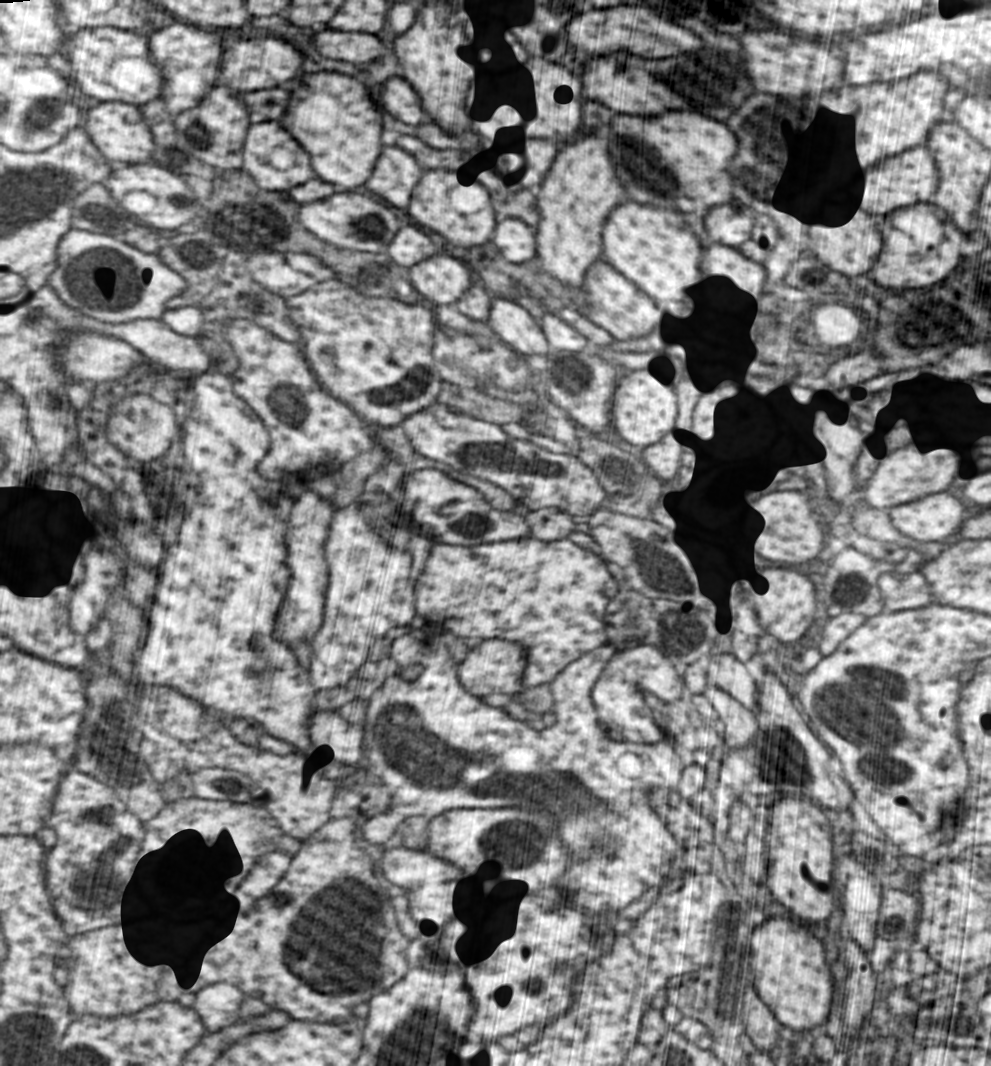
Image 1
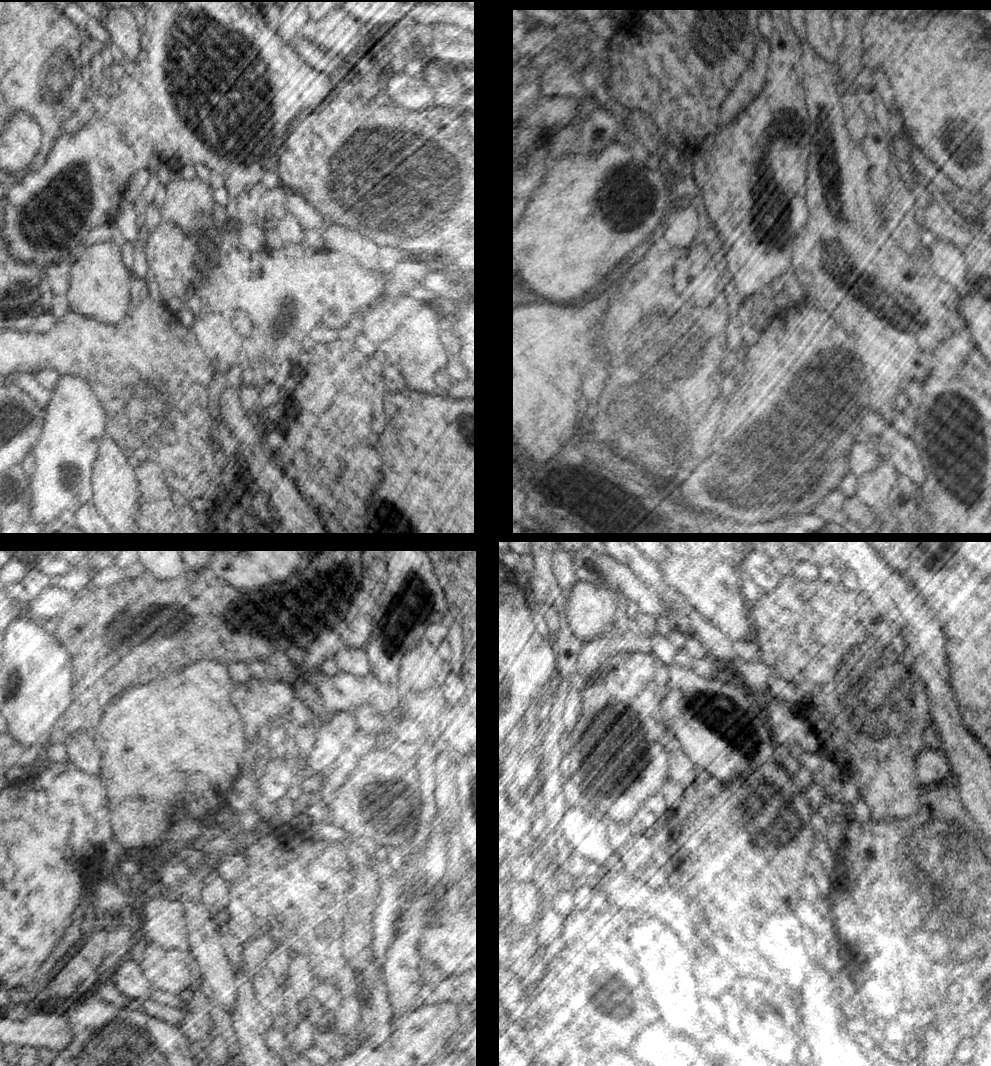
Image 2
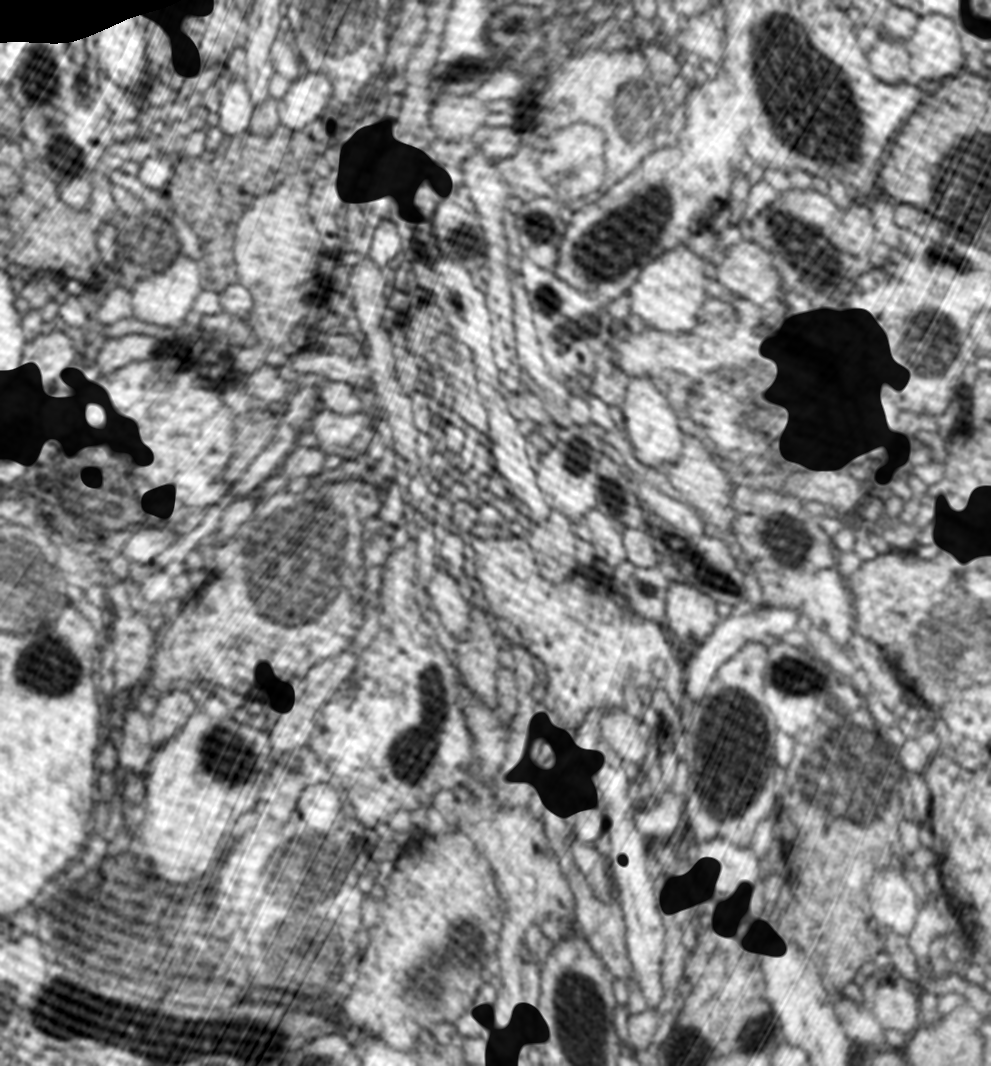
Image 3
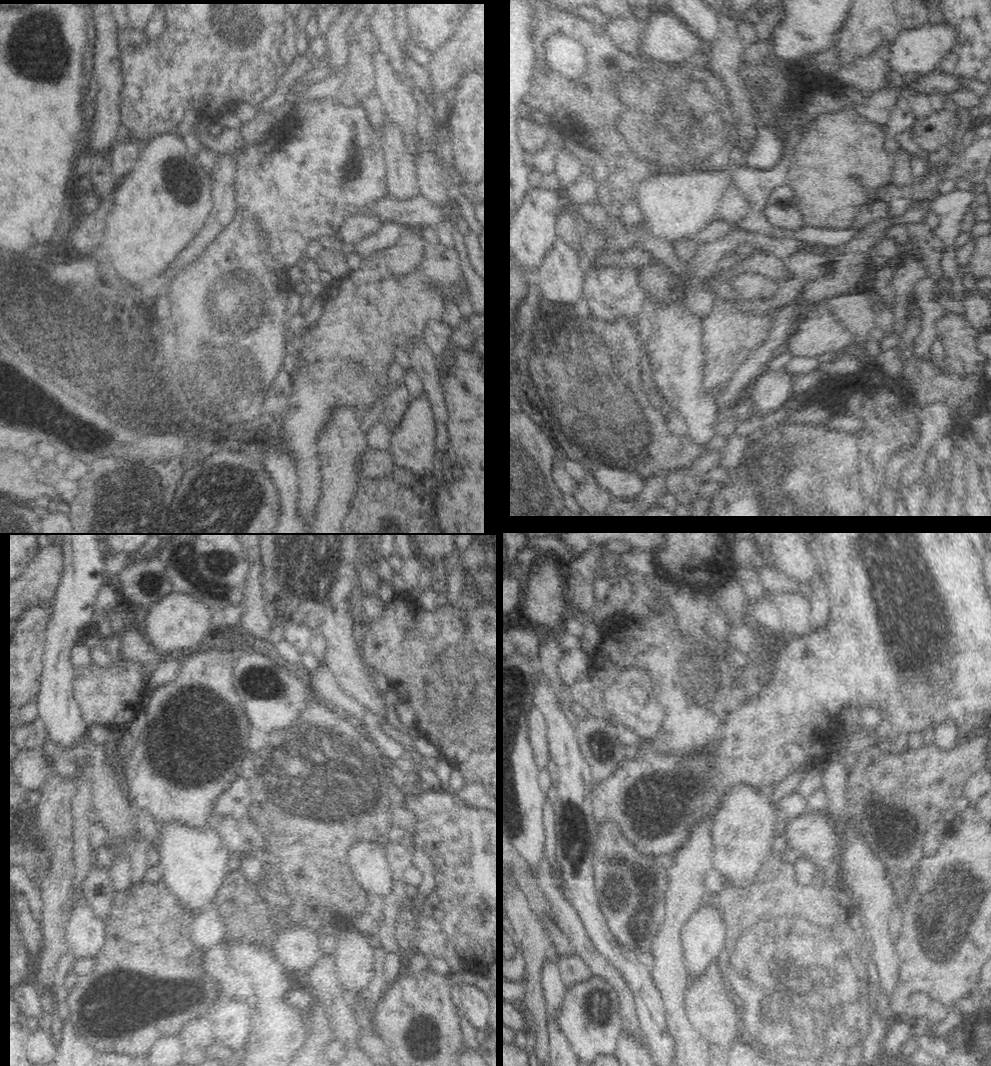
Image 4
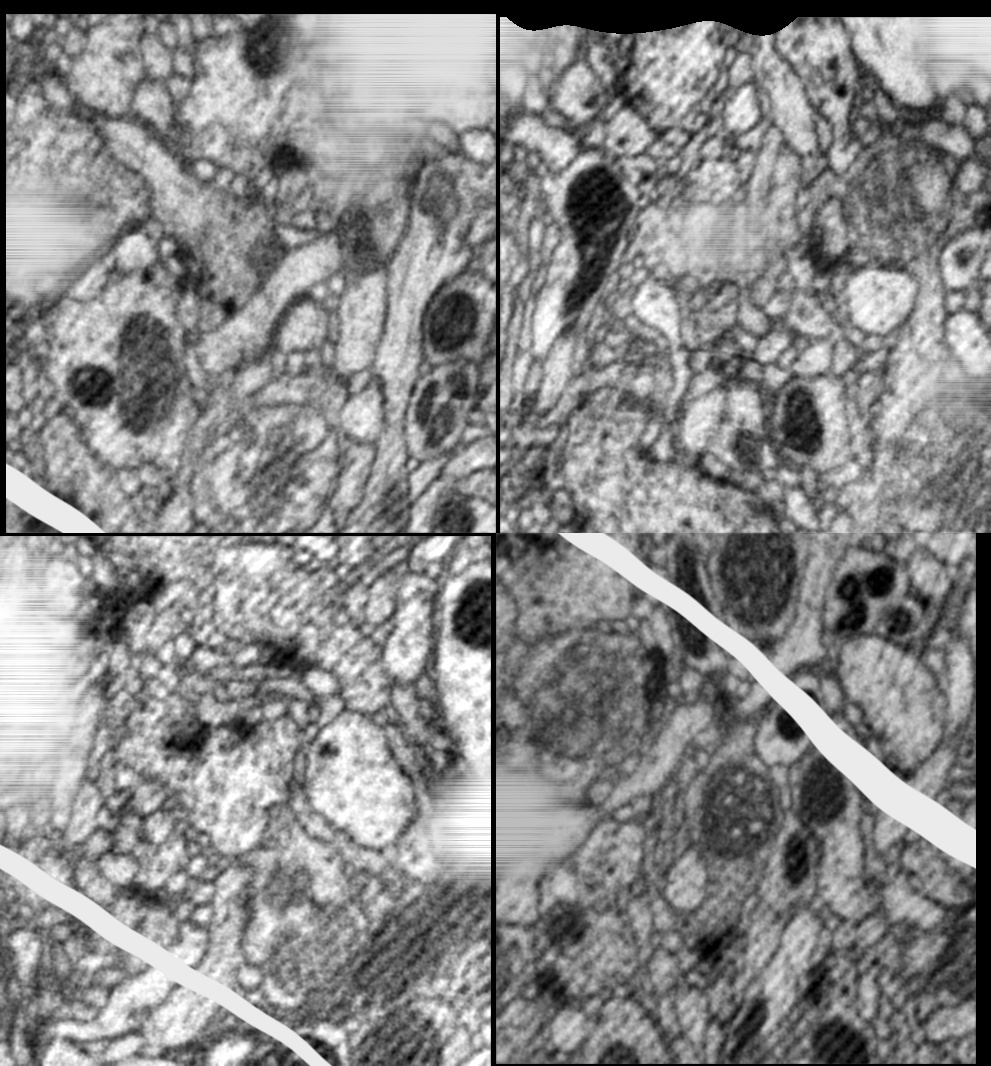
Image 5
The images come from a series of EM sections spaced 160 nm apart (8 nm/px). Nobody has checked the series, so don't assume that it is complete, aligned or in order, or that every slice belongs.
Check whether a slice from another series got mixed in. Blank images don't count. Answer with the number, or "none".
1

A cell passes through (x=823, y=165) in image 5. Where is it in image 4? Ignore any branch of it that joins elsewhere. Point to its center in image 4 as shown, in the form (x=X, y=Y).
(x=875, y=24)

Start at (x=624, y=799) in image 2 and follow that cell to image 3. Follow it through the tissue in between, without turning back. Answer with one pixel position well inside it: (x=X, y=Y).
(x=731, y=746)

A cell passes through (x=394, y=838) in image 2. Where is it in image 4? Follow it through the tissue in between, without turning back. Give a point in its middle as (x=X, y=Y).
(x=538, y=724)

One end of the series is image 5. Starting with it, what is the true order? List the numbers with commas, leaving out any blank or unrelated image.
5, 4, 3, 2

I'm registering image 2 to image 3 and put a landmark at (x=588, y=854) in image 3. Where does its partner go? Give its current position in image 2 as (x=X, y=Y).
(x=953, y=293)

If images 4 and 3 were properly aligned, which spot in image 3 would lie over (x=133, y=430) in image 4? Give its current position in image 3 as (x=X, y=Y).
(x=202, y=1019)

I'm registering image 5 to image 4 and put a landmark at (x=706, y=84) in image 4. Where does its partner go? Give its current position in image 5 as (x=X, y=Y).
(x=880, y=159)

